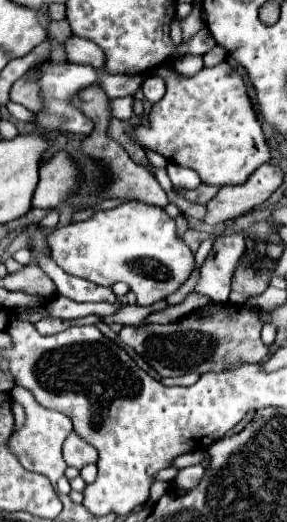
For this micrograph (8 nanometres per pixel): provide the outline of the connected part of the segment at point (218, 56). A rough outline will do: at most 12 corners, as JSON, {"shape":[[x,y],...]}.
{"shape":[[214,47],[204,57],[204,67],[214,67],[226,59],[222,47]]}

